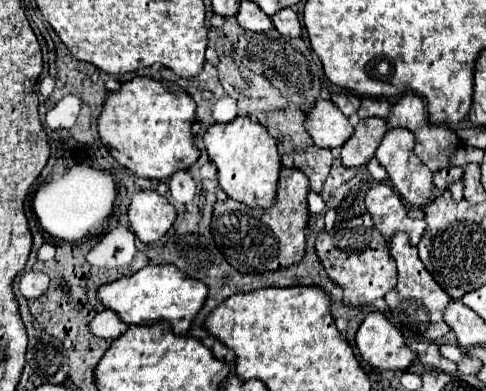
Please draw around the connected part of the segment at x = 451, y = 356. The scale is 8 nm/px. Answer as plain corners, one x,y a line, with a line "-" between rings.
441,345
439,351
443,357
453,362
457,362
458,359
465,356
465,353
455,345

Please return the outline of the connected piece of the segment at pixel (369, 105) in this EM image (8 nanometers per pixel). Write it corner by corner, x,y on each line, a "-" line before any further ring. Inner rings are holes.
363,99
361,109
357,111
357,115
361,119
367,119
367,117
387,119
389,117
389,111
391,111
391,103
385,101
385,99

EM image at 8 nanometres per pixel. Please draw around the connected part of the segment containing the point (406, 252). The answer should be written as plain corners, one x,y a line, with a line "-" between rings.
397,233
391,239
391,255
397,263
397,285
393,291
389,291
385,295
385,301
389,305
389,319
391,323
405,335
405,337
425,337
427,341
439,341
449,333
449,325
443,319
443,311
445,307
449,307
449,303
453,299
449,299
449,295
445,295
445,291
439,287
439,283
435,283
435,279
429,275
429,271
423,267
417,249
409,245
409,239
405,233

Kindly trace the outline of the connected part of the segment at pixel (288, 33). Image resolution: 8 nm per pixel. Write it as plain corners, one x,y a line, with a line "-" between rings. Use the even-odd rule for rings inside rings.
281,9
273,15
273,25
275,29
285,35
285,37
301,37
303,35
303,29
301,29
301,23
299,23
299,17
293,9

